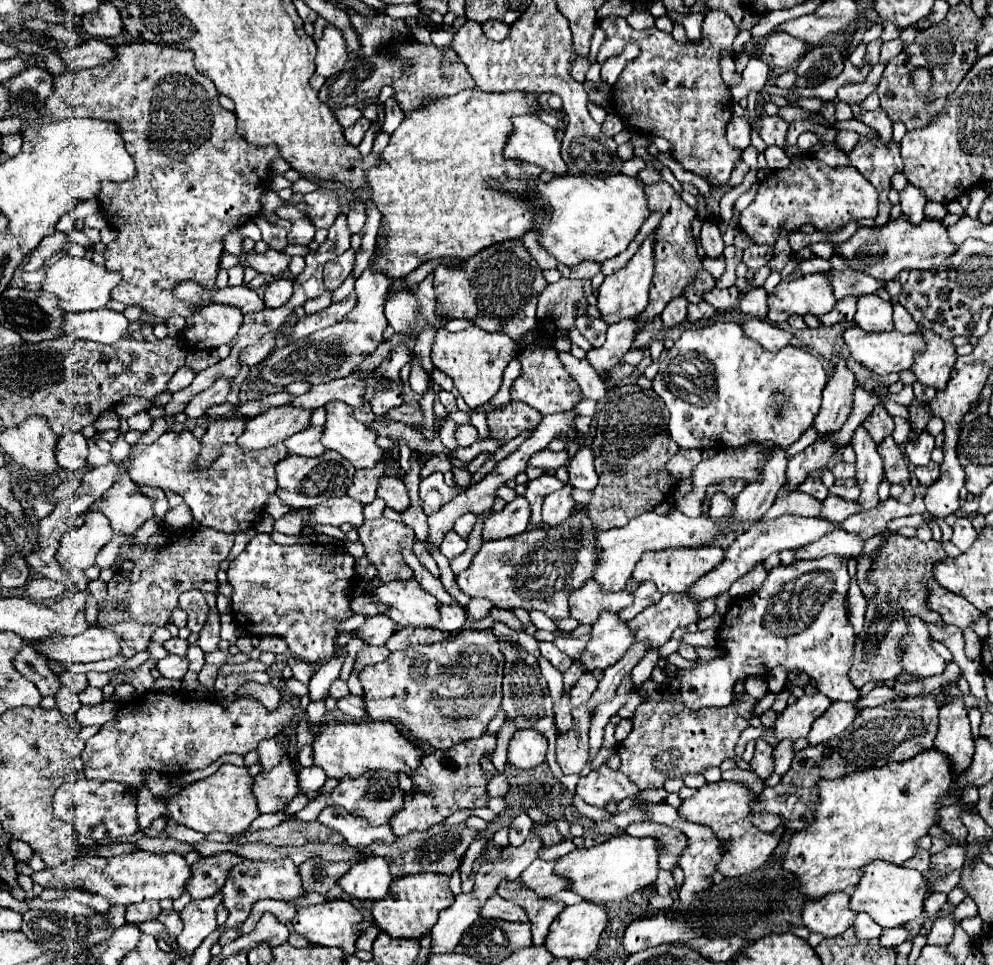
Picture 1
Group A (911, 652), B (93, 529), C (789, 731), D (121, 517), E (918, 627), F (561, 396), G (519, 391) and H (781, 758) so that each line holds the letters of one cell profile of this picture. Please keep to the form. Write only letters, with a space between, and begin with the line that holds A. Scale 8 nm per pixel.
A E
B
C
D
F G
H

